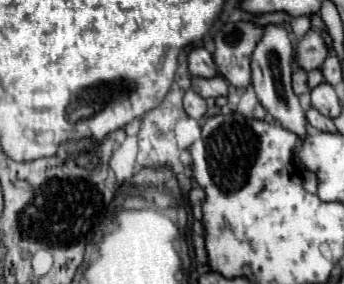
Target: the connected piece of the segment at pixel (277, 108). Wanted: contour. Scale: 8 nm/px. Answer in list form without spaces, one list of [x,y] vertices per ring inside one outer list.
[[[268,25],[264,29],[262,41],[258,43],[258,47],[252,55],[252,87],[258,95],[260,105],[268,111],[268,115],[272,115],[286,131],[294,133],[298,137],[298,141],[304,141],[306,133],[308,133],[308,121],[306,121],[304,109],[302,109],[302,105],[290,85],[292,51],[294,51],[294,43],[292,43],[290,33],[284,27]]]

